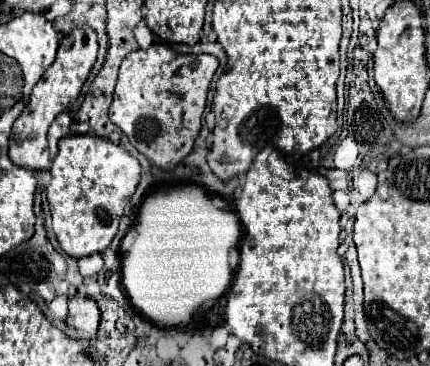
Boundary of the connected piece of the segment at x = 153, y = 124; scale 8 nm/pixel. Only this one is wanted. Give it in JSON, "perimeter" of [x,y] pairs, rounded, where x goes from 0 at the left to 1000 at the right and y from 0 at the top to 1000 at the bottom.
{"perimeter":[[[356,120],[347,137],[314,137],[286,164],[277,186],[277,219],[267,235],[263,284],[253,295],[253,328],[295,361],[300,388],[365,459],[402,464],[449,404],[467,350],[481,251],[505,186],[509,164],[491,148],[416,148],[384,120]]]}

